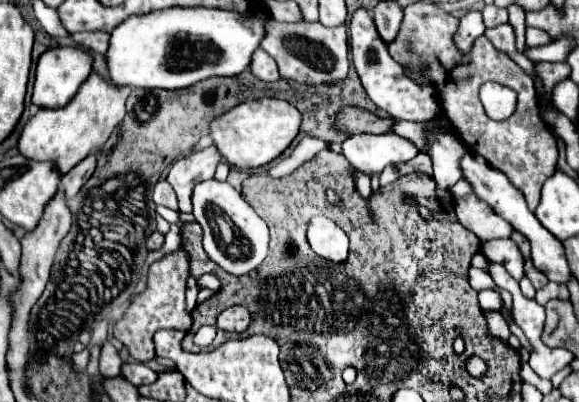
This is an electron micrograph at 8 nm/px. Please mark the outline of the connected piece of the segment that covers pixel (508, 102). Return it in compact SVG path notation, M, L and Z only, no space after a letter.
M484 82L480 86L480 100L492 120L506 120L516 110L516 92L496 82Z

